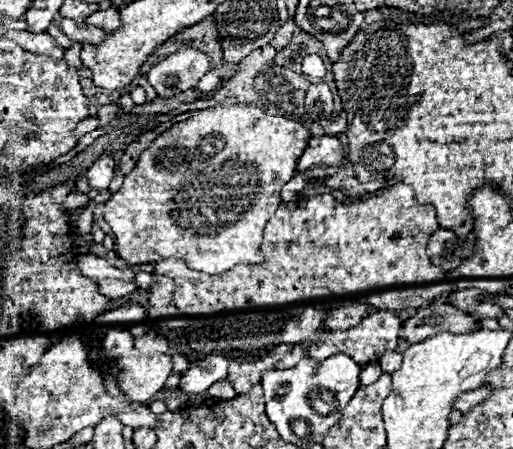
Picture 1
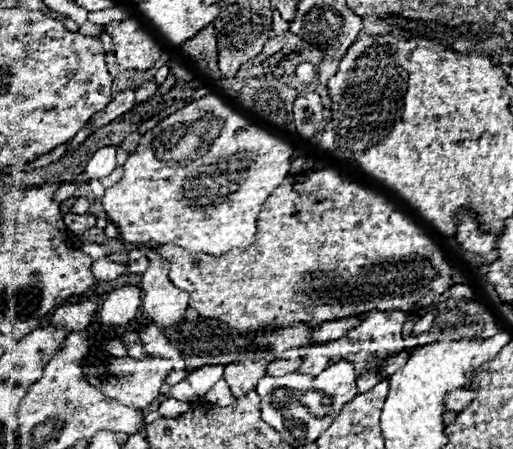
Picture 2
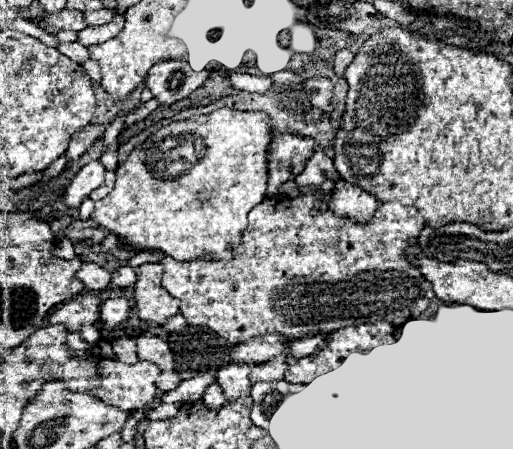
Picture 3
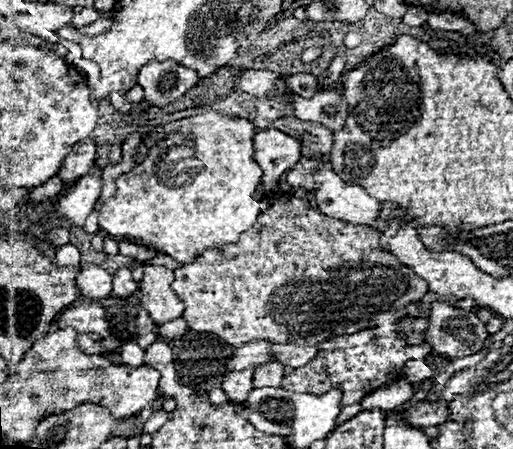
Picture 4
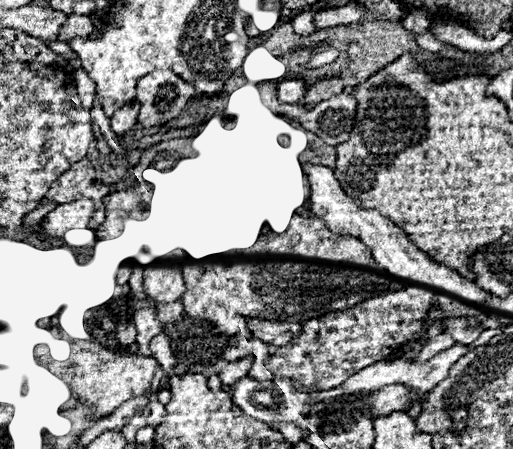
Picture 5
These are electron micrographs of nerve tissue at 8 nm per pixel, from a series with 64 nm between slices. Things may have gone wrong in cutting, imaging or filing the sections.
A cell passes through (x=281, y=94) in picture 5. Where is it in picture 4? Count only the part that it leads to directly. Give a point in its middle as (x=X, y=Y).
(x=305, y=85)

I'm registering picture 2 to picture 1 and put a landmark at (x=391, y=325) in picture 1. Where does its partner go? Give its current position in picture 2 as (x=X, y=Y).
(x=395, y=328)

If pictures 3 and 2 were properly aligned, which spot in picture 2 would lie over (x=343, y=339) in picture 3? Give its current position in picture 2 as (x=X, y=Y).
(x=353, y=329)

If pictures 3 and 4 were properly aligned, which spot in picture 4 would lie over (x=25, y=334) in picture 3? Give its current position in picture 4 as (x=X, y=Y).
(x=31, y=340)

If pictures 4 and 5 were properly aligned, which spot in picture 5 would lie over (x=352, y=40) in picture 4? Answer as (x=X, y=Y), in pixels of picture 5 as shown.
(x=352, y=49)

